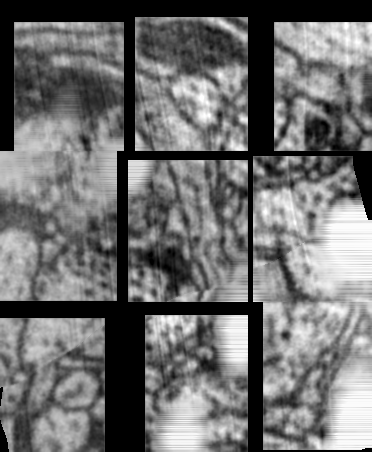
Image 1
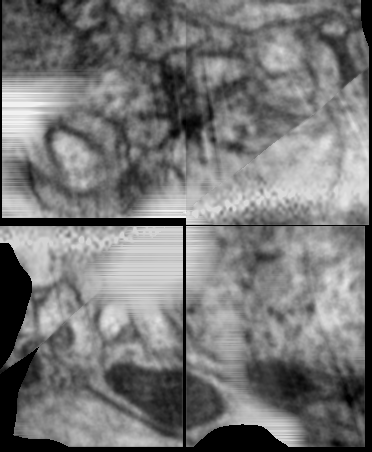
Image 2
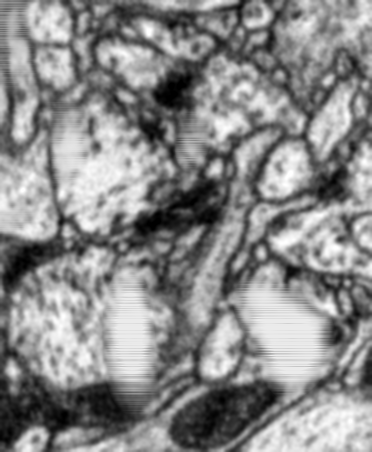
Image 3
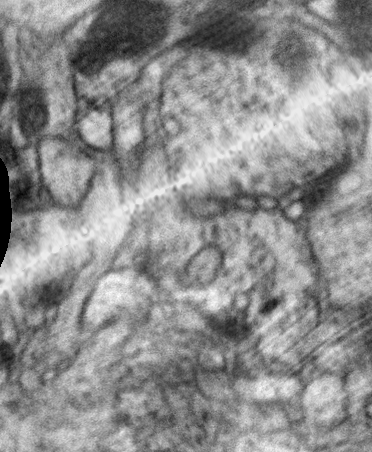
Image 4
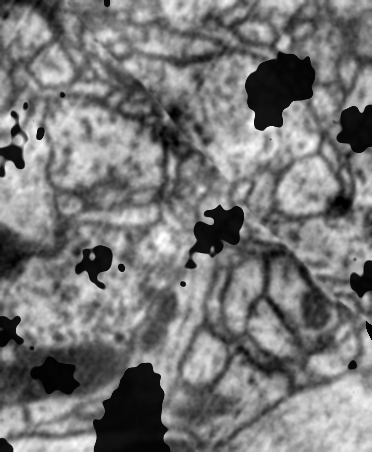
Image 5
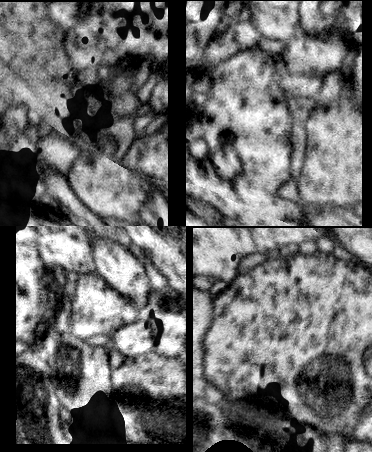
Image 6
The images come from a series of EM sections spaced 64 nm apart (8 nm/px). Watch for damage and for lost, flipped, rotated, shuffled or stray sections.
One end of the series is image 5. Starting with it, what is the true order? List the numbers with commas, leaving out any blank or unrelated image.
5, 1, 3, 2, 4, 6

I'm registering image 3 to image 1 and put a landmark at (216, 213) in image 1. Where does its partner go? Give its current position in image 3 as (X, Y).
(241, 245)

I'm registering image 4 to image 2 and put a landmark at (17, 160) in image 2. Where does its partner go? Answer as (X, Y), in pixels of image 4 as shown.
(48, 308)

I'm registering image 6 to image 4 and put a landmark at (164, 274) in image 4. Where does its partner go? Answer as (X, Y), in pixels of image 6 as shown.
(155, 205)

